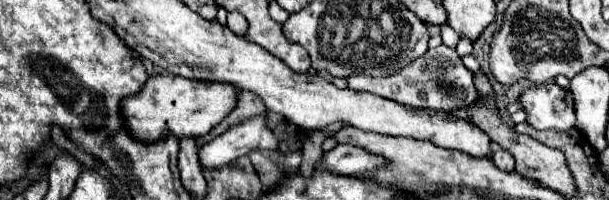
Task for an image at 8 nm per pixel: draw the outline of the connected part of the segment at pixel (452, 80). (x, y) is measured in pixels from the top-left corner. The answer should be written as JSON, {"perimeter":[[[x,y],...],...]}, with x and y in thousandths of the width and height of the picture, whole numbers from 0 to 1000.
{"perimeter":[[[729,220],[719,240],[706,240],[696,280],[677,300],[673,320],[667,320],[657,360],[644,380],[614,390],[598,370],[581,370],[581,380],[571,380],[568,410],[571,410],[571,440],[578,450],[601,450],[677,540],[709,540],[709,550],[745,560],[752,540],[768,540],[788,510],[788,470],[778,430],[778,370],[759,320],[749,250]]]}

